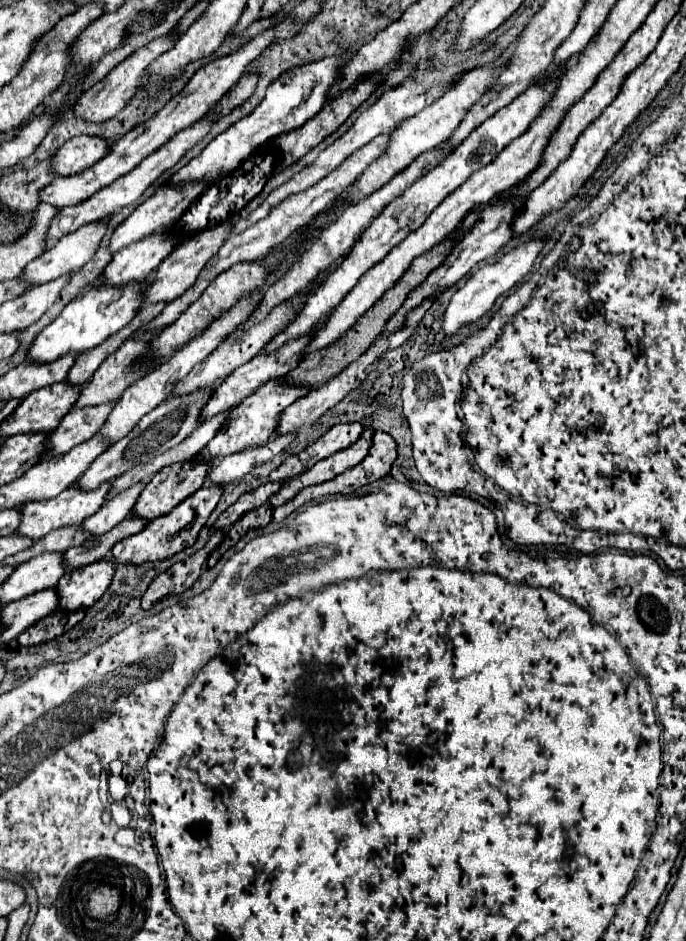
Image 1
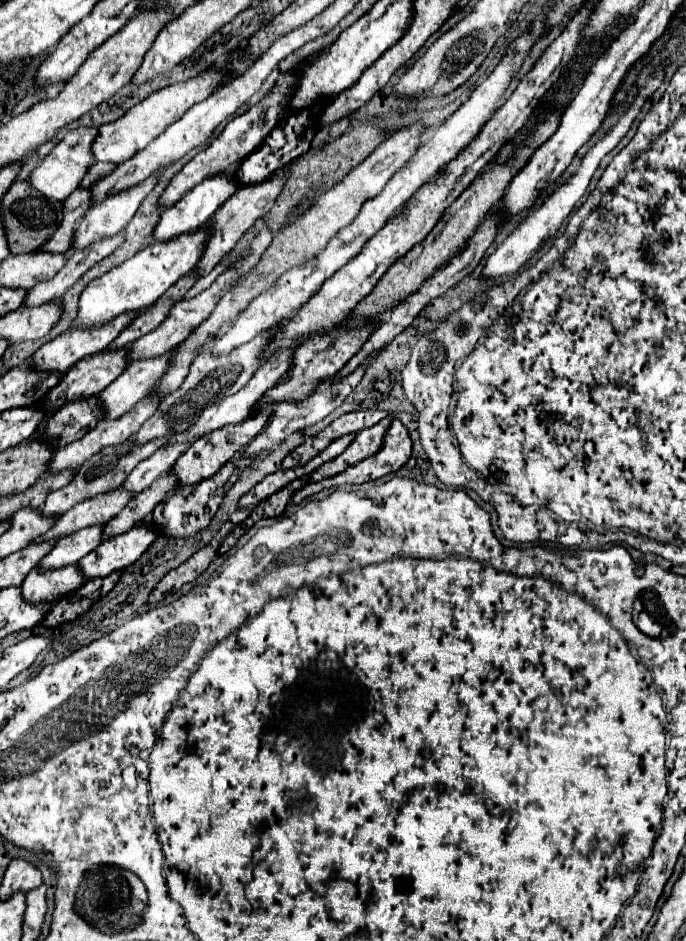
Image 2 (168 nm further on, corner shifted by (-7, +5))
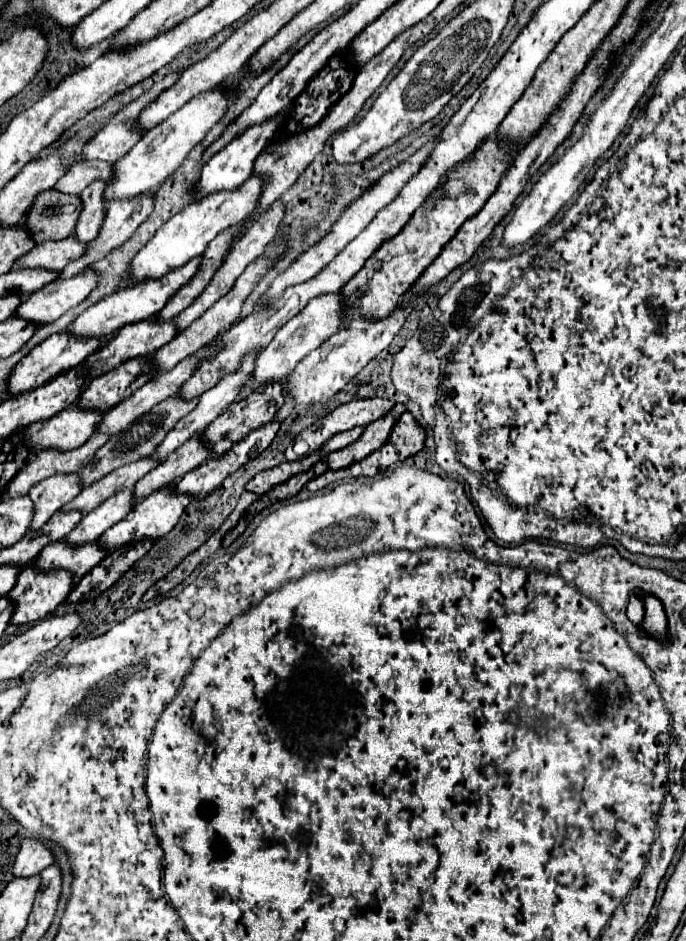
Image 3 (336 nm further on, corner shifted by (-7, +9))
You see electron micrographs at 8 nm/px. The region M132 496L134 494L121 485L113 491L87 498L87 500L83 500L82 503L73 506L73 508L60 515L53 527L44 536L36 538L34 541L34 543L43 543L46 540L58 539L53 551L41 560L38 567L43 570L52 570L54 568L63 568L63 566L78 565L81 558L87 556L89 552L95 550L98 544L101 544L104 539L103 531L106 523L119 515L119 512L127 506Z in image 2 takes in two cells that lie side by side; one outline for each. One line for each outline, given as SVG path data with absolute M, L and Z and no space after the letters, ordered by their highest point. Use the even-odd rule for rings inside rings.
M121 485L113 491L87 498L60 515L53 527L44 536L36 538L34 543L61 539L62 536L71 535L72 532L78 532L93 525L106 525L112 518L119 515L132 496L134 494Z
M93 525L78 532L72 532L71 535L62 536L53 547L53 551L41 560L38 567L43 570L52 570L63 568L63 566L78 565L81 558L101 544L104 539L104 529L105 525Z

